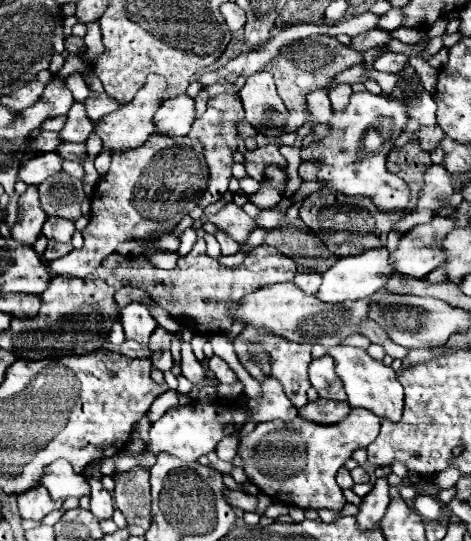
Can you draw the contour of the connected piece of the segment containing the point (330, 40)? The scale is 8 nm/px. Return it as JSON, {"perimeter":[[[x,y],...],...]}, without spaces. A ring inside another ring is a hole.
{"perimeter":[[[314,34],[310,38],[304,38],[304,40],[298,40],[296,44],[284,48],[274,60],[272,60],[264,70],[268,70],[274,80],[276,80],[276,86],[278,86],[278,94],[280,98],[284,100],[288,112],[290,112],[290,118],[286,120],[288,124],[288,132],[294,132],[298,130],[310,116],[310,110],[306,106],[306,96],[318,88],[324,88],[328,82],[332,82],[340,72],[356,66],[356,64],[362,64],[364,58],[360,52],[356,52],[354,48],[338,42],[334,36],[328,36],[328,34]]]}

